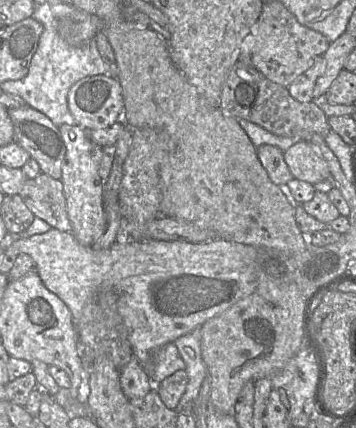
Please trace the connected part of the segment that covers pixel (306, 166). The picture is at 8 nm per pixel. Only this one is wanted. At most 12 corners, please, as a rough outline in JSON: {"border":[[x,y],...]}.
{"border":[[308,141],[284,152],[295,179],[312,185],[330,177]]}

